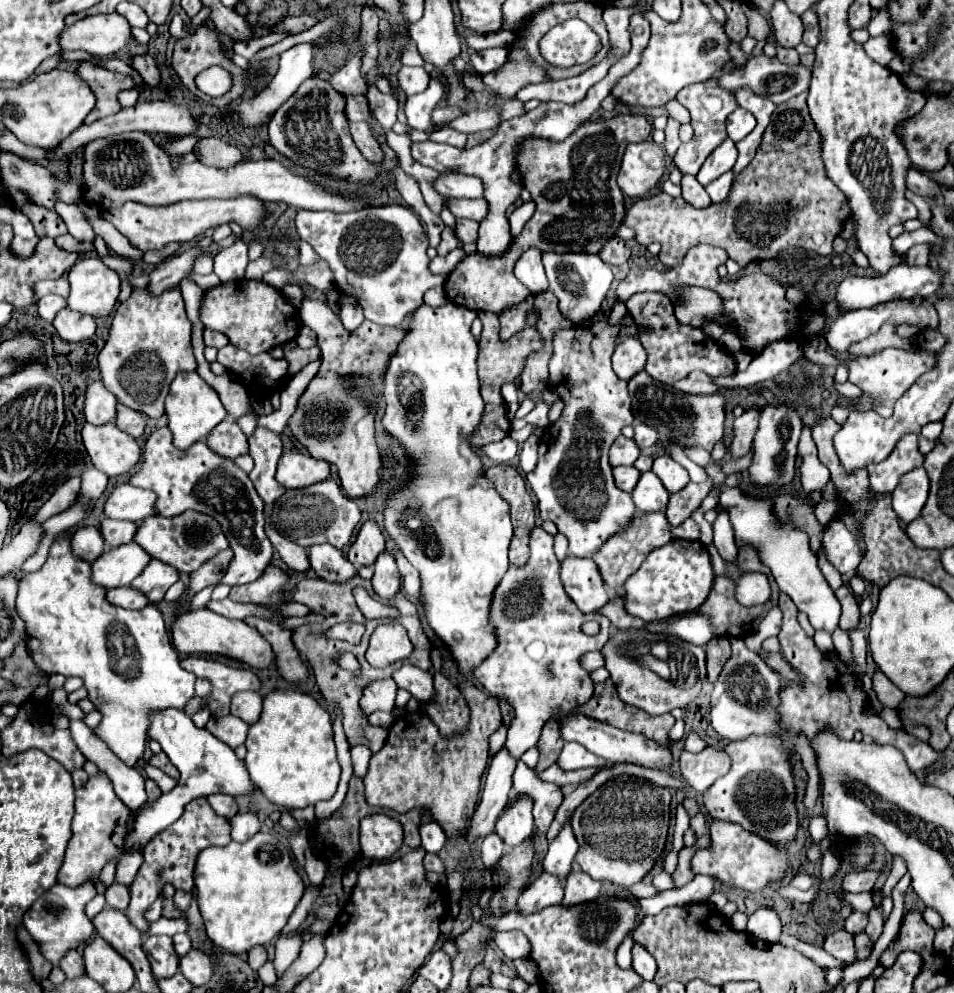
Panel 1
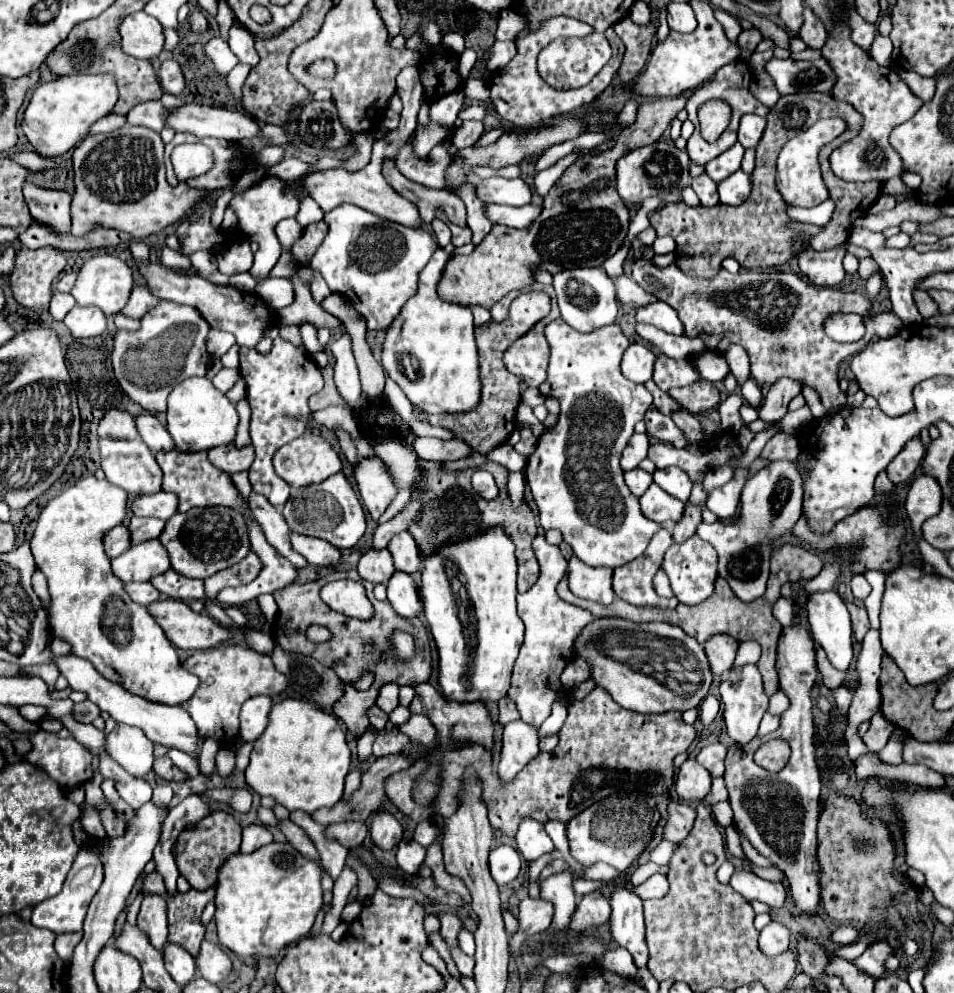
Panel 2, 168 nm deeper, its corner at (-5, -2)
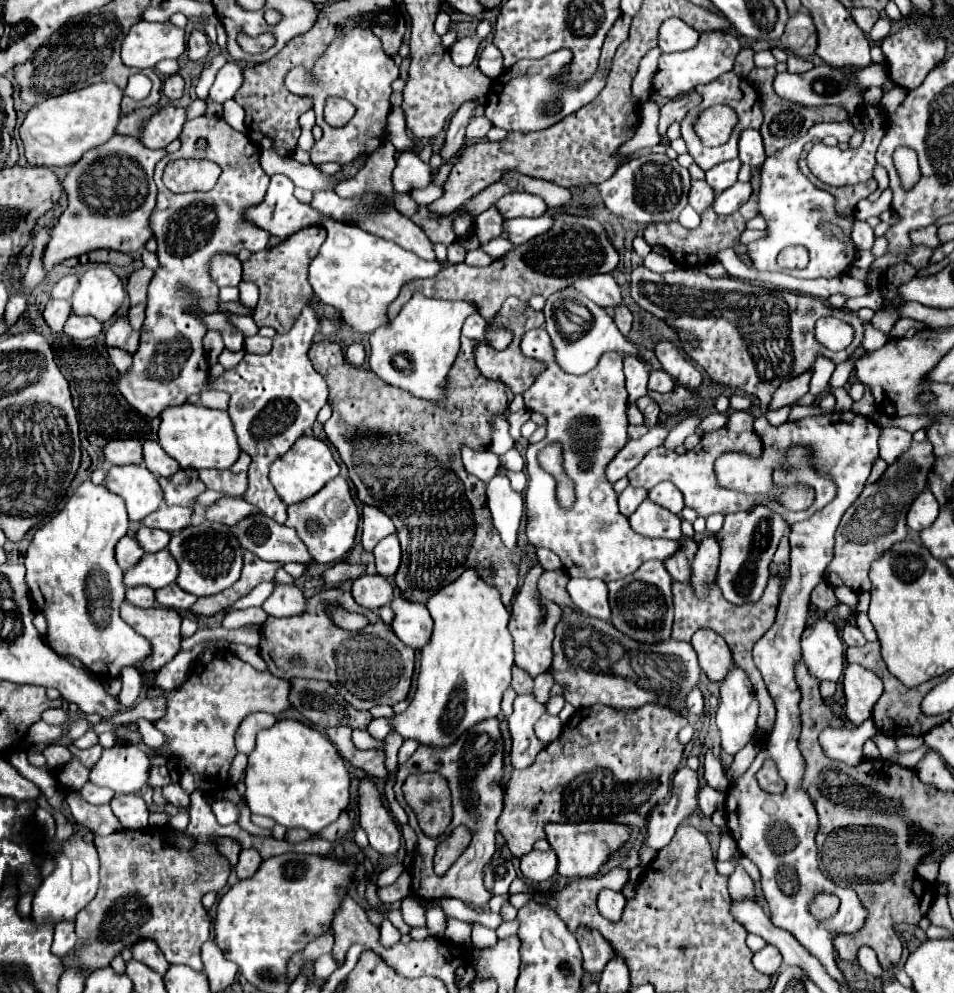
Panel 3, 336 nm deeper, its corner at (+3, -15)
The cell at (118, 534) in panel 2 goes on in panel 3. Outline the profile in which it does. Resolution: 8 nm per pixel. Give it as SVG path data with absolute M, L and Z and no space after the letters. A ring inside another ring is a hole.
M122 537L116 545L116 561L124 571L128 571L132 565L136 565L144 557L144 553L146 551L132 537Z

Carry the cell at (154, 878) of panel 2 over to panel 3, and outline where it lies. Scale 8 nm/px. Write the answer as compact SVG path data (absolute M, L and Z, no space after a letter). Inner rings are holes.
M194 791L192 795L192 803L190 803L190 827L186 827L184 831L176 831L172 827L164 827L164 829L154 829L154 827L146 827L146 829L120 829L112 835L106 837L96 837L96 849L100 853L100 889L96 893L96 897L92 899L92 903L88 903L88 907L84 907L78 915L76 915L76 935L78 935L78 943L76 947L64 957L64 965L66 967L74 967L74 969L84 969L88 973L108 967L110 961L122 953L122 949L130 949L134 943L142 941L142 939L152 939L156 941L156 945L160 947L160 951L164 953L164 957L168 959L168 963L178 965L190 965L196 971L202 971L202 961L200 961L200 943L204 943L210 937L210 917L208 911L202 905L202 895L208 891L220 891L230 875L230 865L228 861L220 855L218 847L212 843L214 837L234 837L242 849L256 849L262 859L272 857L272 847L274 847L274 855L282 855L288 851L294 853L330 853L332 843L326 839L308 839L296 845L278 841L274 837L256 837L250 835L246 831L242 831L236 823L230 827L222 827L210 805L204 799L202 791ZM184 833L188 837L194 839L194 847L192 849L178 849L174 841L168 839L168 835L178 835Z

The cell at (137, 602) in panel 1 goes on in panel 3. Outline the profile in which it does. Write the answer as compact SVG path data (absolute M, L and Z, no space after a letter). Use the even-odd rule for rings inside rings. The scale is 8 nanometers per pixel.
M146 585L130 587L130 589L126 589L126 601L130 601L136 607L144 607L144 609L146 607L152 607L156 603L154 589L152 587L146 587Z

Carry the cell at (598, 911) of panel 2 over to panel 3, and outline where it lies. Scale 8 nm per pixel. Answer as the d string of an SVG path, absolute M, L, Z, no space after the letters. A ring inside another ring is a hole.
M580 927L580 931L576 931L576 939L578 939L580 949L582 949L584 971L602 973L606 963L614 955L612 947L608 947L608 941L598 931L590 931L586 927Z

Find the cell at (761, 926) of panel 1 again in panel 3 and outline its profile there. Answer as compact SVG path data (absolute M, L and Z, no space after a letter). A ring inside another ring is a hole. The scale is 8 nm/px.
M766 945L764 949L760 949L758 953L754 953L754 959L752 959L754 967L758 971L762 971L764 975L776 975L780 965L782 965L782 955L776 947L772 945Z

